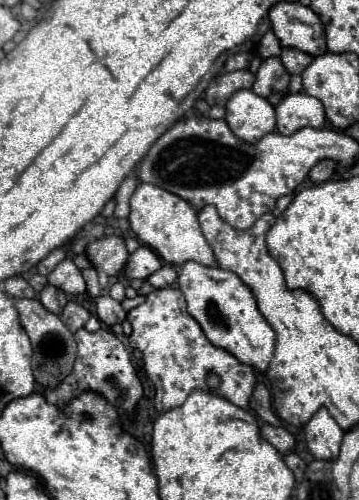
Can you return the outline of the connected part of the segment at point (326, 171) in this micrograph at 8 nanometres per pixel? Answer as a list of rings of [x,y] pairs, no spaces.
[[[323,159],[323,161],[319,161],[319,163],[311,169],[309,177],[311,177],[313,183],[325,183],[325,181],[331,179],[333,171],[335,171],[335,161],[331,161],[331,159]]]

